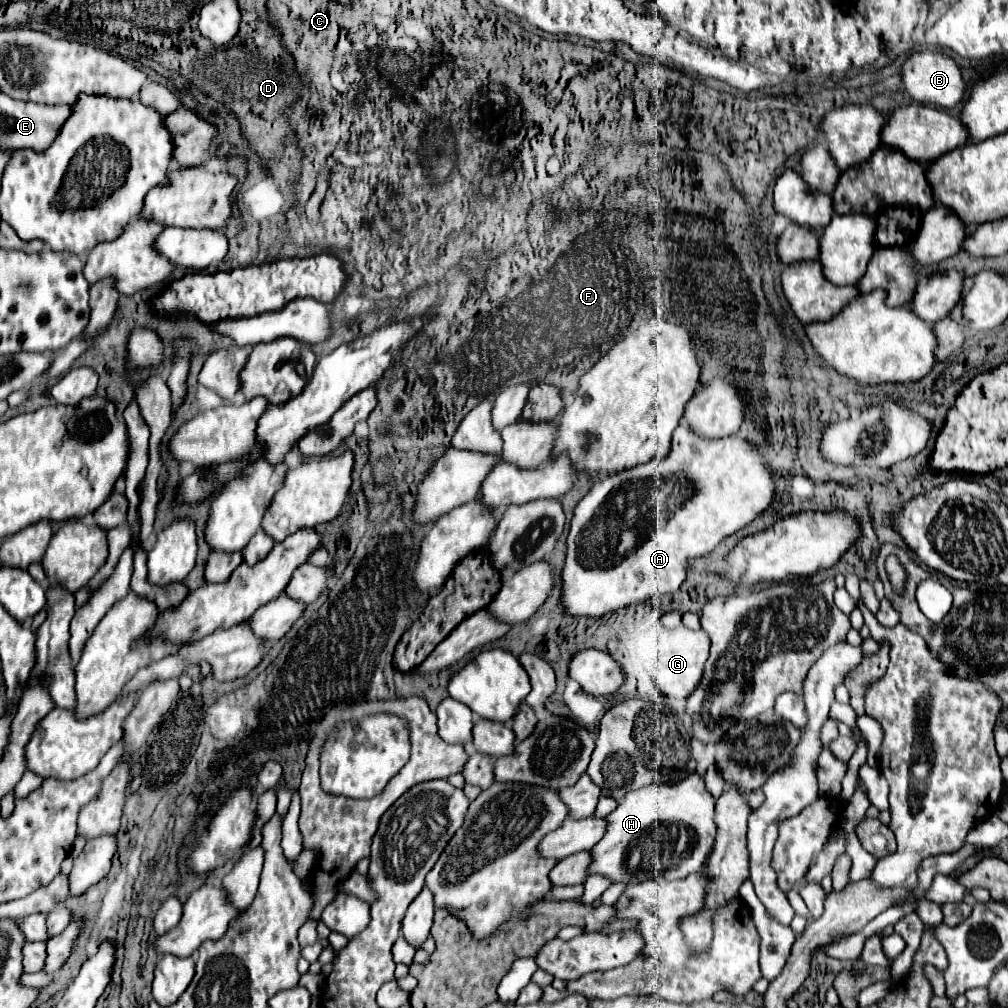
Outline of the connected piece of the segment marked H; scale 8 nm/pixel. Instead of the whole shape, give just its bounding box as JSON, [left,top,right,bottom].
[588,772,716,882]

